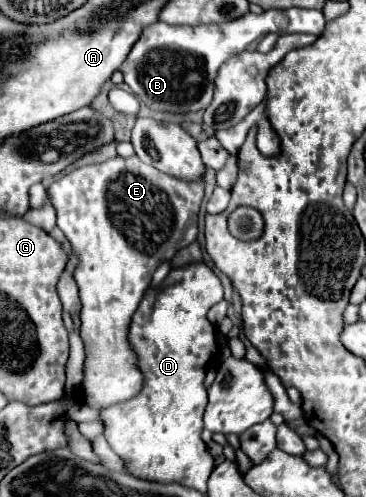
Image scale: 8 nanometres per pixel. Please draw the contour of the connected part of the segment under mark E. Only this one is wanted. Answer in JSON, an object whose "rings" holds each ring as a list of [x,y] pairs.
{"rings":[[[131,155],[131,157],[113,157],[113,159],[107,159],[103,163],[97,163],[97,165],[85,165],[81,169],[75,169],[71,171],[69,175],[65,175],[63,179],[55,181],[51,187],[49,187],[49,193],[51,193],[51,201],[53,201],[53,207],[57,211],[57,227],[65,233],[65,237],[69,239],[71,247],[73,247],[73,253],[77,255],[79,263],[77,263],[77,269],[73,273],[75,281],[77,281],[77,287],[79,287],[79,299],[83,303],[81,307],[81,337],[83,337],[83,343],[85,343],[85,381],[83,381],[83,389],[85,389],[85,395],[87,395],[87,405],[93,407],[93,409],[99,409],[99,407],[107,407],[107,405],[113,405],[113,403],[119,403],[119,401],[125,401],[125,399],[131,399],[133,395],[139,393],[141,389],[141,383],[143,383],[143,377],[141,377],[141,371],[137,369],[135,365],[135,353],[129,349],[129,343],[127,343],[127,329],[129,329],[129,323],[131,323],[131,315],[135,313],[141,297],[143,297],[143,291],[151,285],[151,275],[153,271],[157,269],[159,263],[167,261],[167,259],[173,259],[173,255],[181,249],[181,247],[187,247],[189,243],[193,243],[197,239],[197,213],[199,213],[199,207],[201,207],[201,199],[203,199],[203,183],[185,183],[185,181],[179,181],[179,179],[173,179],[161,171],[157,171],[155,167],[143,163],[137,155]]]}

